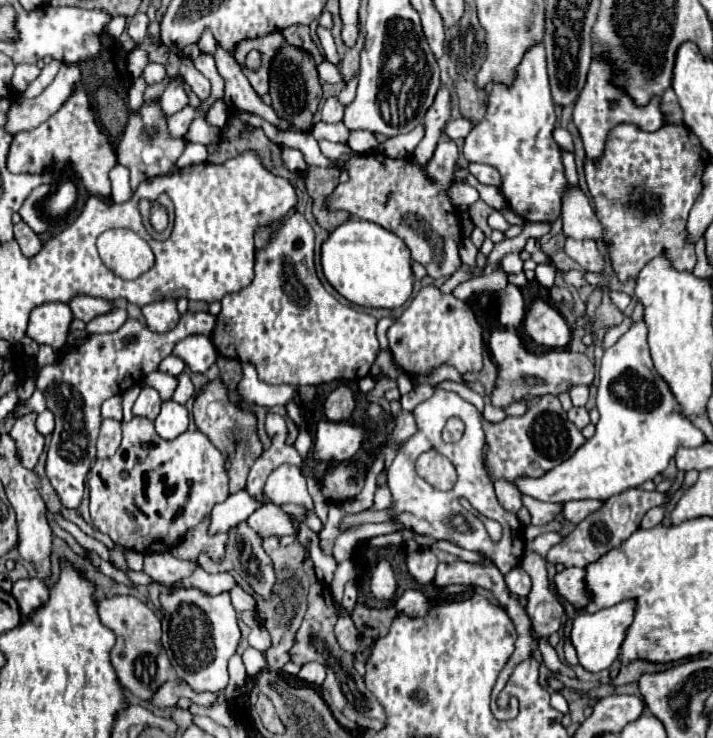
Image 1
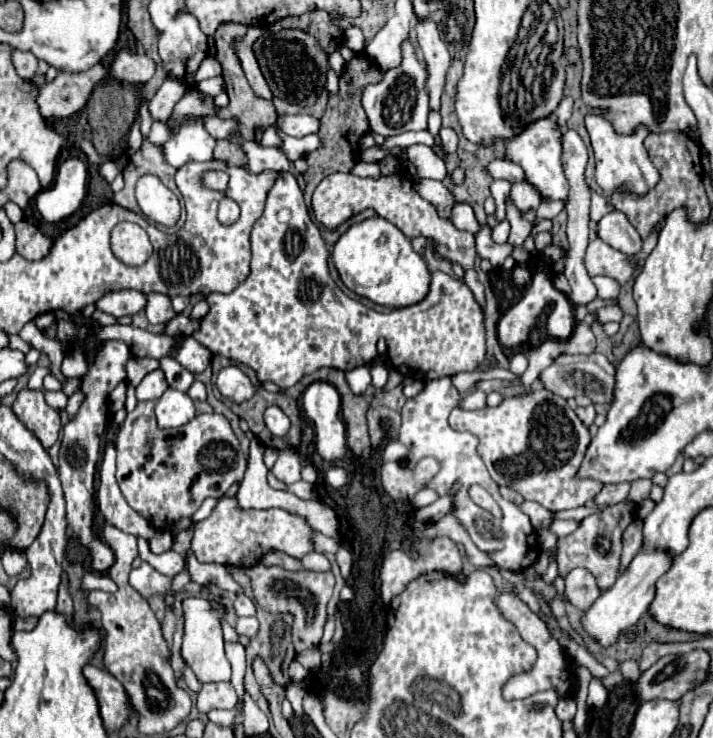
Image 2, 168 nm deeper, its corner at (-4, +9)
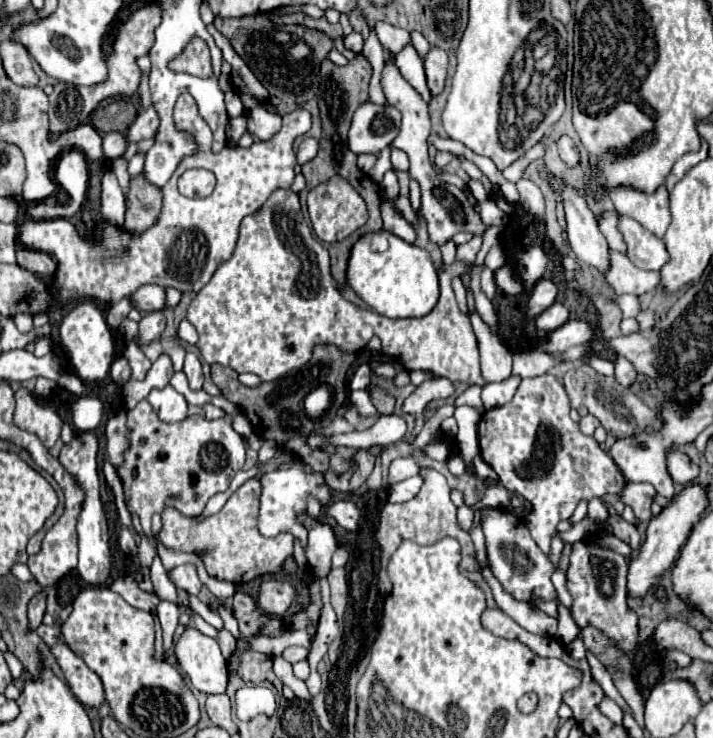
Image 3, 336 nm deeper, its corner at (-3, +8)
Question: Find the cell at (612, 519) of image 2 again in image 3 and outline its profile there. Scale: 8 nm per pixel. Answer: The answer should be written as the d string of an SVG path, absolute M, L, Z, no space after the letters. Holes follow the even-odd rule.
M577 541L573 545L571 563L567 569L567 589L573 597L573 617L577 625L595 627L605 637L617 641L629 657L639 641L637 613L627 605L627 561L619 553L595 547L591 541Z

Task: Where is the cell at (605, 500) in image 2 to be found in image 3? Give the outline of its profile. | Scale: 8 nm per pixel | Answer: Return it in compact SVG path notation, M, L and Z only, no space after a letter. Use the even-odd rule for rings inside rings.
M629 483L619 493L623 503L629 505L637 519L649 519L651 517L651 503L657 495L657 491L649 483Z

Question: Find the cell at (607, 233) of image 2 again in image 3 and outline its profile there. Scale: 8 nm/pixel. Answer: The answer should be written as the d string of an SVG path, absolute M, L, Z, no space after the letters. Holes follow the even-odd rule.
M623 217L619 221L619 231L627 243L627 257L645 271L659 271L663 263L667 263L669 253L665 249L665 243L651 235L647 229L643 229L641 223L635 219Z

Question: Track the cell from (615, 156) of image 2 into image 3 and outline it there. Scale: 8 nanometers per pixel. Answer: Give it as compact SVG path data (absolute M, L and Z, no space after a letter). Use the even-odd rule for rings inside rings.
M619 187L619 189L613 189L609 193L609 197L621 215L639 221L647 231L651 231L659 239L665 235L665 231L671 223L669 193L665 187L661 187L653 195L639 193L635 189L627 189L627 187Z

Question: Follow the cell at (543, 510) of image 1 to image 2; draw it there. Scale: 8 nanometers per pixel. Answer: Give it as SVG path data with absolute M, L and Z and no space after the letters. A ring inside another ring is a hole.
M544 388L530 392L526 398L506 398L496 408L482 408L482 410L452 410L450 414L450 426L454 430L468 430L480 438L480 458L484 460L492 480L498 486L508 486L524 496L524 500L538 502L550 512L568 510L584 506L584 502L592 500L602 484L590 478L576 480L576 472L580 468L580 462L584 458L584 452L590 444L590 432L580 422L580 418L574 414L574 410L568 406L568 402Z

